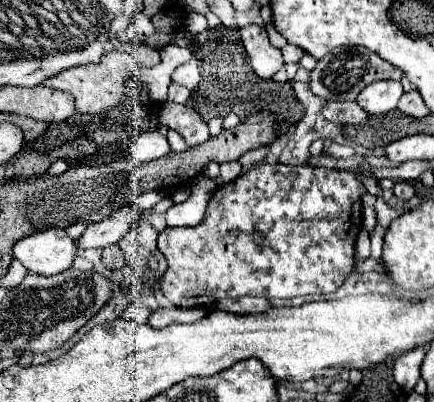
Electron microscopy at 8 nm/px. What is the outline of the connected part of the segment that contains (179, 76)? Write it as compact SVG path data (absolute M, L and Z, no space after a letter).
M194 52L191 60L189 60L187 64L179 66L179 68L171 74L171 80L177 82L177 84L181 84L181 86L185 86L185 88L189 88L191 92L195 92L195 88L197 88L199 82L201 82L201 70L199 70L199 60L197 60Z

